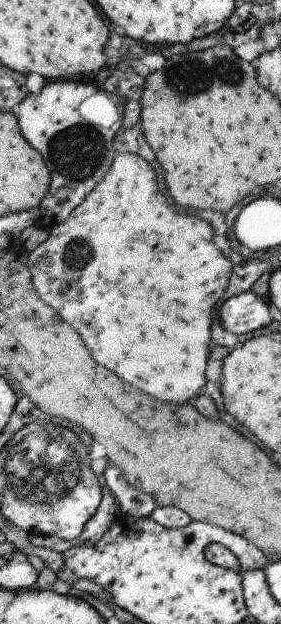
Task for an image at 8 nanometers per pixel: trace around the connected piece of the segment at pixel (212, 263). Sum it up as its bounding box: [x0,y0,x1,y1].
[30,152,231,403]

